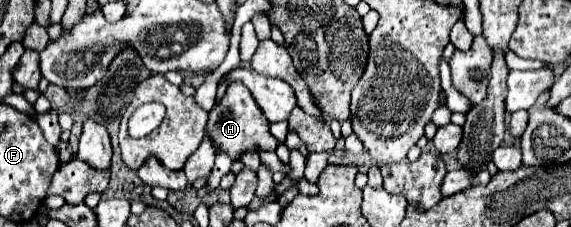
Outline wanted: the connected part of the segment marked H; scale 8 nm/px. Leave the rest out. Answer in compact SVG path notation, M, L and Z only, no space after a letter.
M232 82L224 96L214 104L214 108L208 112L208 124L206 124L206 138L214 144L216 150L230 156L232 162L238 162L244 152L274 152L278 146L278 140L270 134L270 122L266 120L264 112L260 112L260 106L256 104L254 96L244 88L242 82Z

